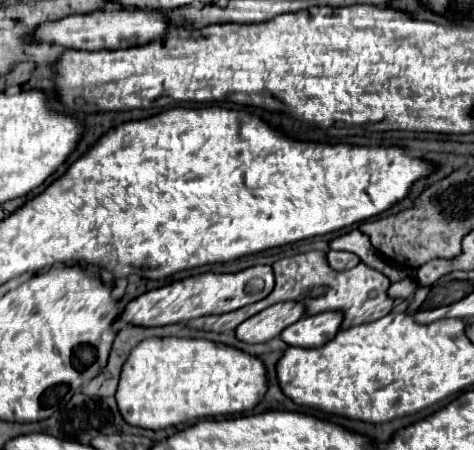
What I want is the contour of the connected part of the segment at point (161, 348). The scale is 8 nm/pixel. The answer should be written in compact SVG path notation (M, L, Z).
M148 338L126 360L116 400L128 424L168 428L194 418L252 410L268 392L268 370L258 356L206 338Z

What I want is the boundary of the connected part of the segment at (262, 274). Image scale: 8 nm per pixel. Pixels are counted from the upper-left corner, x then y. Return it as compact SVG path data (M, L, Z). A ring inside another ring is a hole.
M252 266L236 274L216 274L206 272L198 276L188 276L184 280L166 284L162 288L150 290L138 298L134 298L122 312L120 320L126 320L136 326L166 326L176 322L188 322L198 316L210 314L224 314L248 304L254 304L266 298L274 288L274 274L272 266Z

